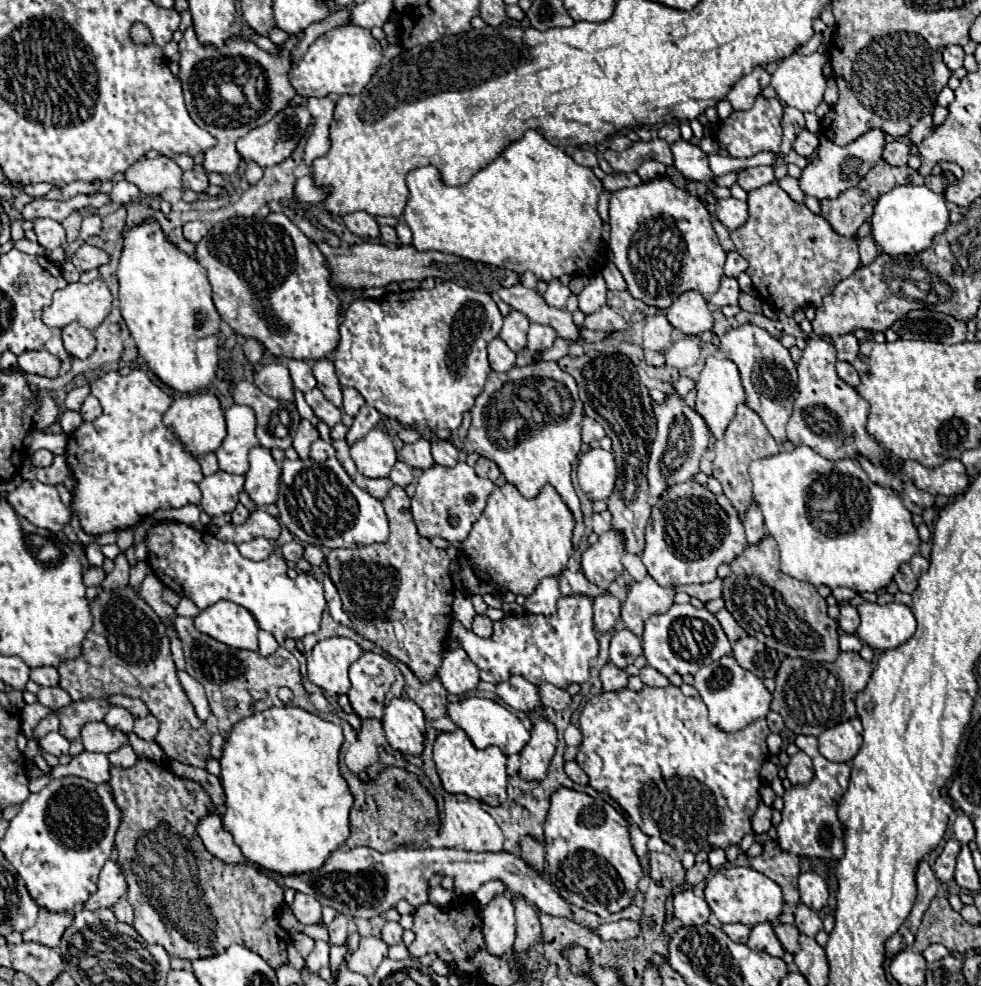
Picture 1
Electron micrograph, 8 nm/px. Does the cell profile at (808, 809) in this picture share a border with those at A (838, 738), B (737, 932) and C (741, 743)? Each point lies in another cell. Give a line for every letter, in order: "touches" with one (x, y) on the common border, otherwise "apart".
A: touches (826, 757)
B: apart
C: apart

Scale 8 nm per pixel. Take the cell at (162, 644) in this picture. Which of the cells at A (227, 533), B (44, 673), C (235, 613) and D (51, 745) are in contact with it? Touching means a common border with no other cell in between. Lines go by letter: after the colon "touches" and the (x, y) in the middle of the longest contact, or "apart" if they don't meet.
A: apart
B: touches (58, 676)
C: apart
D: apart

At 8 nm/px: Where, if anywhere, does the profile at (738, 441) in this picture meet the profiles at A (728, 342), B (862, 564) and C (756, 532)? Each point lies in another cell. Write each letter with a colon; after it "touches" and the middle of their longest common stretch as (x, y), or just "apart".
A: touches (763, 424)
B: touches (749, 474)
C: touches (746, 509)

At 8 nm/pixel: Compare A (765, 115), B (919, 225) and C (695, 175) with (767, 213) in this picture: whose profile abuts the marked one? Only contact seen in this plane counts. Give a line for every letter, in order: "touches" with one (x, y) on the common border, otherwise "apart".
A: apart
B: touches (870, 227)
C: apart

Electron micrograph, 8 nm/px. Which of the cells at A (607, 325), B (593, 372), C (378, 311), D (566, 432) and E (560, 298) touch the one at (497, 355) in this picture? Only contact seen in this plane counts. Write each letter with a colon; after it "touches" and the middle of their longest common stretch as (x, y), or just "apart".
A: apart
B: apart
C: touches (486, 353)
D: touches (502, 372)
E: apart

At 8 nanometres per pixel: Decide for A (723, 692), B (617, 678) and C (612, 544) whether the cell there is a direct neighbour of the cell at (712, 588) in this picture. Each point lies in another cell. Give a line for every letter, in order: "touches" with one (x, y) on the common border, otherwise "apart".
A: apart
B: apart
C: apart

